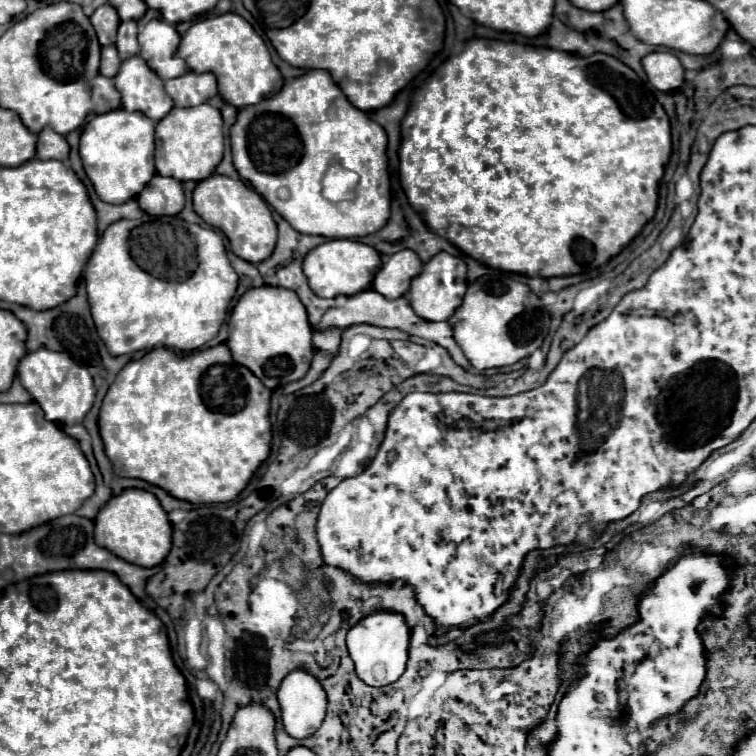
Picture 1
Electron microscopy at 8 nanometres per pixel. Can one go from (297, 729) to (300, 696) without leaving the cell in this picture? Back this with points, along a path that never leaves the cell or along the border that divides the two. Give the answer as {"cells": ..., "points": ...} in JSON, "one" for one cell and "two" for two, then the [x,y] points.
{"cells":"one","points":[[302,713]]}

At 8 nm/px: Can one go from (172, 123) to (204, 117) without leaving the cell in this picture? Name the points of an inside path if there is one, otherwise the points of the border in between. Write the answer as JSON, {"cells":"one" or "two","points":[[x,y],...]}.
{"cells":"one","points":[[188,120]]}

